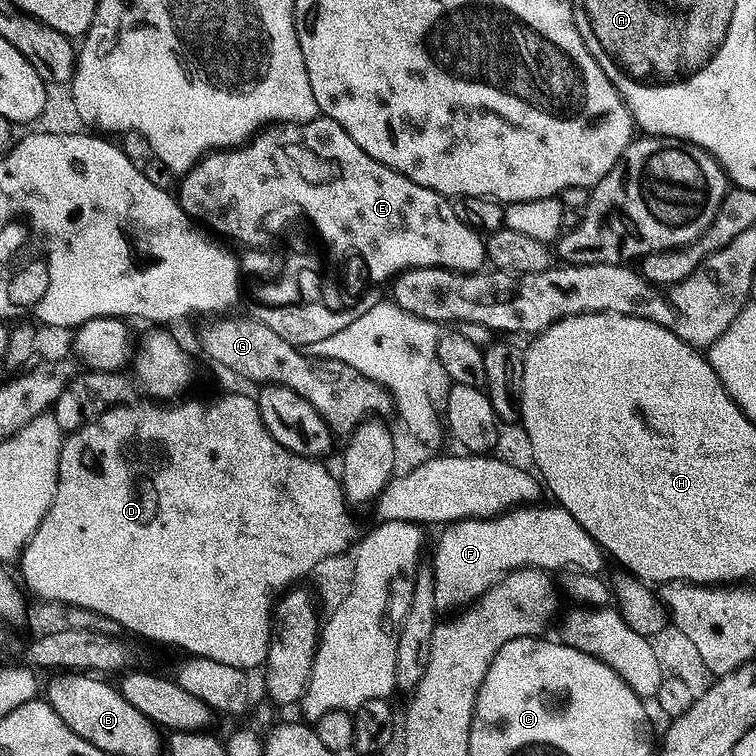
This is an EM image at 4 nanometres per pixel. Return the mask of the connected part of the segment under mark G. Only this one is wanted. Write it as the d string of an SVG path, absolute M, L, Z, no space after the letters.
M221 319L204 332L204 348L210 359L217 360L219 367L232 370L261 386L277 384L294 390L294 394L306 398L306 402L322 414L337 437L351 437L361 424L393 415L391 393L378 382L366 378L365 374L342 362L307 357L299 347L290 345L286 338L280 338L277 329L267 322L259 324L256 320L232 319Z

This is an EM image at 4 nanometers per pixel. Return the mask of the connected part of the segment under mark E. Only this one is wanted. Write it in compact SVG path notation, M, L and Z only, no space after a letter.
M317 118L311 120L309 124L269 126L259 134L253 136L247 144L242 144L238 148L208 153L204 159L198 161L179 181L178 199L182 210L187 216L191 216L197 222L204 219L213 228L213 230L211 229L213 233L221 232L222 235L229 236L230 239L237 240L240 244L245 244L248 250L271 249L271 244L275 242L276 236L282 235L287 230L288 223L295 218L296 211L301 208L304 211L305 218L316 227L317 234L324 239L325 246L323 245L323 247L326 249L327 255L333 261L336 259L341 260L344 264L348 264L348 280L352 283L349 285L353 289L363 289L365 285L382 286L378 284L384 283L387 285L389 282L395 281L401 272L412 272L416 268L445 268L451 272L466 272L471 274L485 271L488 264L488 250L485 237L479 232L470 230L470 226L465 226L456 217L452 209L452 200L449 197L439 196L434 190L426 190L426 186L418 186L414 182L410 182L410 178L406 178L402 174L398 174L394 170L382 166L374 158L370 158L370 154L366 154L362 150L362 146L358 146L358 142L354 142L354 138L350 138L350 134L346 134L346 130L342 130L342 126L338 126L338 122L327 118Z

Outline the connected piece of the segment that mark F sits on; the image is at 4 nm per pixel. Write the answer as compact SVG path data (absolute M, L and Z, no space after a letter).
M523 506L492 520L466 520L449 524L440 536L440 545L436 548L436 565L431 565L434 576L435 601L440 614L456 614L481 600L491 588L502 583L512 572L520 572L523 568L537 568L539 572L549 574L584 573L600 576L604 571L606 553L572 515L559 506L540 508L541 506Z

